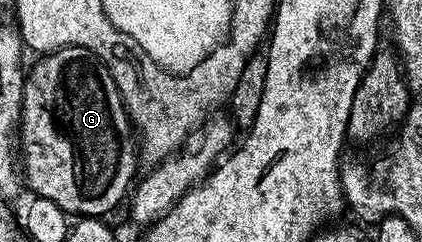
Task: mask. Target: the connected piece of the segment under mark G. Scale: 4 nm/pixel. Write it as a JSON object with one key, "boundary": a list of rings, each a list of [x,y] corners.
{"boundary":[[[60,47],[56,51],[50,51],[39,56],[40,59],[33,65],[32,71],[27,72],[24,81],[24,96],[20,105],[20,126],[18,128],[18,143],[22,148],[22,179],[33,192],[33,196],[49,198],[54,201],[69,216],[72,217],[104,217],[107,211],[112,211],[120,202],[125,202],[130,188],[133,186],[134,178],[132,174],[136,171],[138,164],[138,139],[134,134],[134,128],[131,119],[128,117],[128,110],[124,108],[124,98],[120,96],[118,85],[114,81],[112,74],[108,72],[107,67],[85,47]]]}

